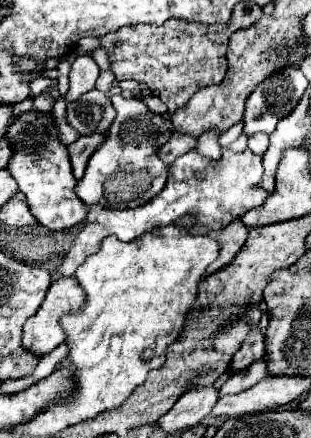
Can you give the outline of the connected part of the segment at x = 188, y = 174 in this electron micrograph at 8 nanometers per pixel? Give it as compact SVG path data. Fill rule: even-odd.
M223 148L223 158L219 162L213 162L205 170L205 158L197 150L191 150L175 160L169 168L169 180L163 192L149 200L147 204L133 208L133 210L109 210L109 208L99 208L91 206L87 214L87 222L83 230L77 234L71 252L63 258L61 266L53 272L53 280L59 276L71 276L75 274L77 266L83 264L83 260L99 250L99 244L105 236L115 234L123 242L131 242L137 236L141 236L149 226L159 226L159 224L171 224L183 214L195 214L197 224L191 232L195 234L207 234L211 230L219 230L227 226L231 220L243 216L247 210L263 204L267 194L255 186L255 178L261 176L261 156L255 156L253 152L245 150L243 154L231 152Z

